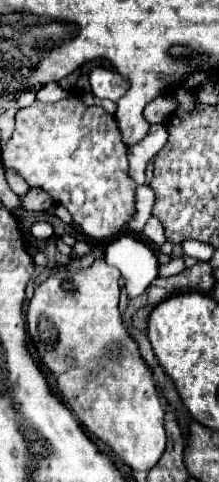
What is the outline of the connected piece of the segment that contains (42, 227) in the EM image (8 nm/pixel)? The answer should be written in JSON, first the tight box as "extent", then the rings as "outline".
{"extent":[30,222,54,240],"outline":[[[36,222],[36,224],[30,228],[30,234],[32,234],[34,238],[38,238],[38,240],[48,240],[48,238],[52,236],[52,232],[54,232],[54,228],[52,228],[50,222]]]}

